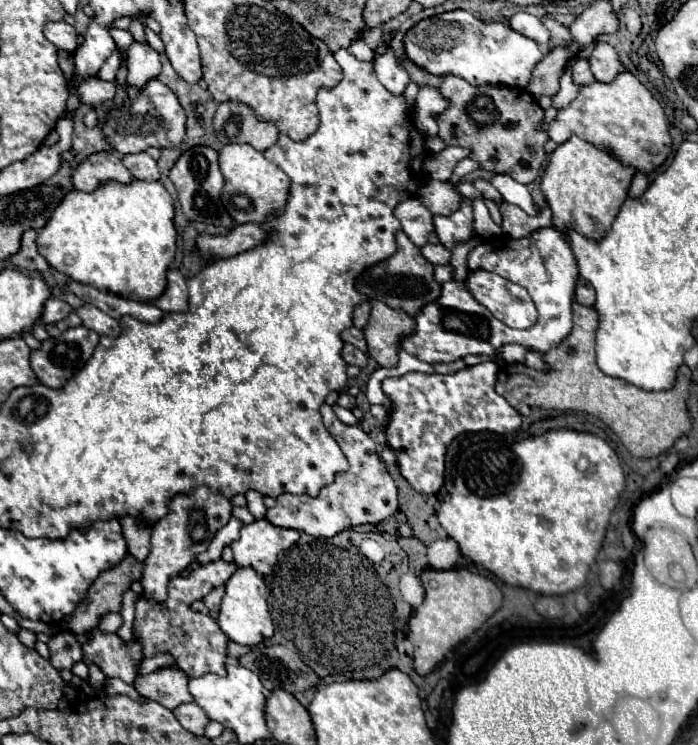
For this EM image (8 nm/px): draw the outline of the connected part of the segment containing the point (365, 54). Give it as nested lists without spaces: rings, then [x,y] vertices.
[[[356,41],[354,45],[350,45],[348,47],[348,51],[356,57],[356,59],[360,59],[360,61],[372,61],[374,59],[374,51],[368,47],[368,43],[366,41]]]

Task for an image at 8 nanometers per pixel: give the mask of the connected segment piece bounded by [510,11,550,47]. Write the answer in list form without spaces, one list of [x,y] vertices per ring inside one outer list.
[[[518,11],[518,13],[510,19],[510,25],[512,25],[512,29],[516,29],[518,33],[522,33],[522,35],[526,35],[526,37],[532,37],[532,39],[534,39],[536,43],[540,43],[542,47],[548,45],[550,31],[544,27],[544,23],[542,23],[536,15]]]

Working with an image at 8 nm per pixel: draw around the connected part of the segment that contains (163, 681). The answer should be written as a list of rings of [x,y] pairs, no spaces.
[[[164,669],[150,675],[138,675],[134,679],[134,689],[168,709],[176,709],[182,703],[190,703],[192,695],[188,693],[188,677],[178,669]]]

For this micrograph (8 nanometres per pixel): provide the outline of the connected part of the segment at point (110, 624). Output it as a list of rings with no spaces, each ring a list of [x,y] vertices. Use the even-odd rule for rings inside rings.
[[[111,612],[101,618],[97,628],[104,633],[115,633],[120,623],[122,623],[120,613]]]

